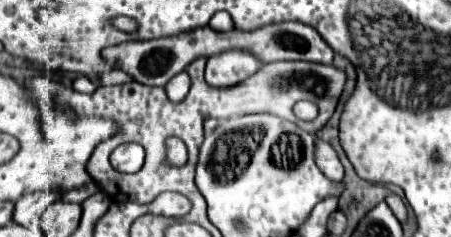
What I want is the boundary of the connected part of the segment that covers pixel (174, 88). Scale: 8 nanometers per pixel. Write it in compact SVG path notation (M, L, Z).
M181 72L177 74L177 78L173 78L167 86L165 86L165 92L167 92L167 98L173 100L173 102L179 102L187 96L189 92L189 76L187 72Z

